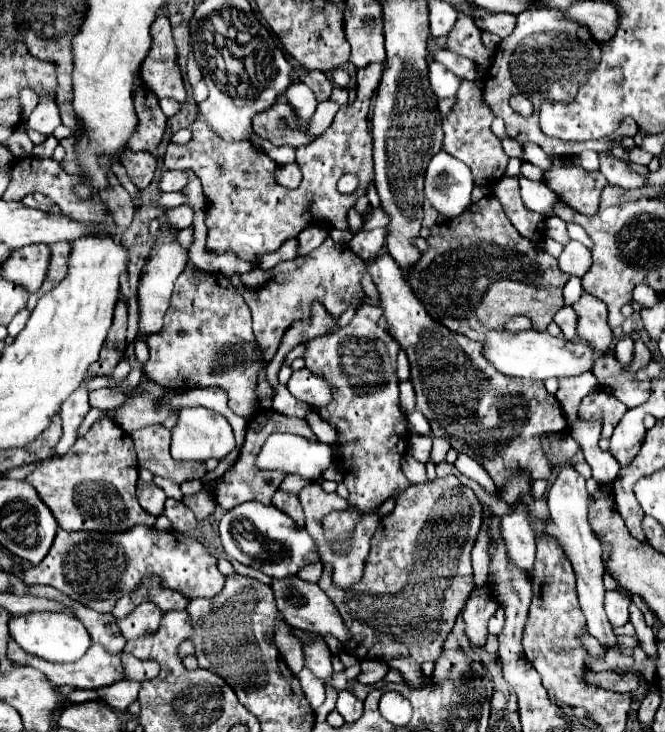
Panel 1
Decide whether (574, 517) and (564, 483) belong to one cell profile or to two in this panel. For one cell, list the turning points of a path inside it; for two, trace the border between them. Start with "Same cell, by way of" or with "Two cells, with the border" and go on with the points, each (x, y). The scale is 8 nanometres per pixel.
Same cell, by way of (574, 498)

